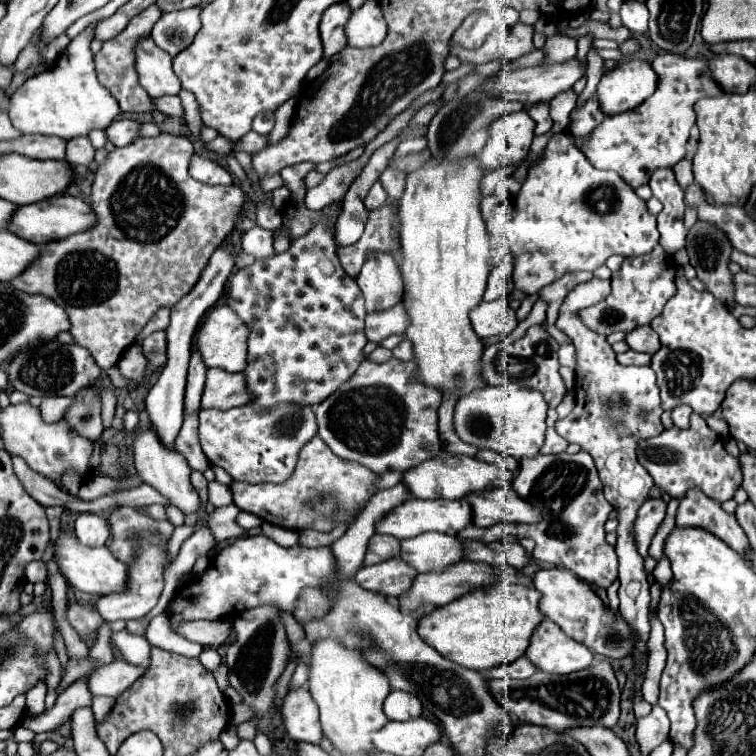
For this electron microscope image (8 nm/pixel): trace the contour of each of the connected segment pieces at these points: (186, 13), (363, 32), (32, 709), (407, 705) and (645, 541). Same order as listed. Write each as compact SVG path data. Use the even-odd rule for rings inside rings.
M199 7L181 9L173 13L165 13L153 27L151 39L157 47L163 47L169 55L177 55L193 43L195 33L201 29Z
M365 1L365 5L351 13L345 27L351 47L375 47L387 35L387 23L381 15L377 1Z
M40 681L36 687L26 693L26 706L28 714L37 716L45 711L45 697L47 687L45 681Z
M391 691L385 699L383 709L391 721L407 721L407 719L419 717L423 711L423 705L413 693Z
M647 499L639 507L639 513L635 519L635 545L639 545L639 553L647 555L651 539L665 517L665 509L667 509L667 503L661 499Z

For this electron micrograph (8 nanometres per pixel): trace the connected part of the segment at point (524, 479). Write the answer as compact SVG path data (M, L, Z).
M579 451L575 455L557 453L521 459L519 473L515 473L513 479L513 489L543 513L543 521L535 525L519 523L505 527L507 535L535 541L533 557L537 561L563 567L601 589L607 589L617 579L615 547L605 541L605 523L613 505L603 497L603 485L589 453Z

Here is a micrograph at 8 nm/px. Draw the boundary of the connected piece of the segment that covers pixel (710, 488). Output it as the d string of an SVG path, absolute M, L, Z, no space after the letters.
M697 413L691 415L689 429L665 429L661 435L639 441L639 463L649 471L655 485L673 499L683 499L689 489L703 489L713 501L729 501L741 487L743 473L739 459L725 451L719 435L707 427L705 419Z

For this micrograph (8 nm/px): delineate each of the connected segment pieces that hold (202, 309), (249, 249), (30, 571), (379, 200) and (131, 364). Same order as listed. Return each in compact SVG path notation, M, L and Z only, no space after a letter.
M217 247L215 253L211 255L209 259L209 265L207 269L203 271L201 279L197 281L195 289L191 289L191 293L187 293L187 297L183 297L173 309L171 309L171 323L167 327L167 363L161 371L161 375L157 377L155 385L151 387L149 395L147 395L147 411L149 411L149 417L151 417L151 423L153 427L157 429L159 437L163 439L165 445L173 445L179 429L181 429L181 423L183 423L183 413L185 413L185 379L187 379L187 365L189 365L189 357L193 353L193 335L203 319L203 315L223 297L223 289L225 289L225 283L233 271L233 255L223 249L223 247Z
M253 227L249 229L243 239L241 239L241 247L247 255L253 255L255 261L263 259L263 257L271 257L273 255L273 239L271 239L271 231L261 229L261 227Z
M31 561L27 567L25 567L25 575L31 583L37 583L37 581L47 581L47 565L43 561Z
M375 181L373 187L369 189L367 197L365 197L365 207L367 207L367 209L377 209L377 207L381 207L385 201L387 201L387 193L383 191L381 183Z
M132 344L123 353L123 357L119 359L119 371L123 373L123 377L127 379L135 379L135 381L143 381L143 373L145 373L145 367L147 367L147 361L145 361L145 355L141 346Z

